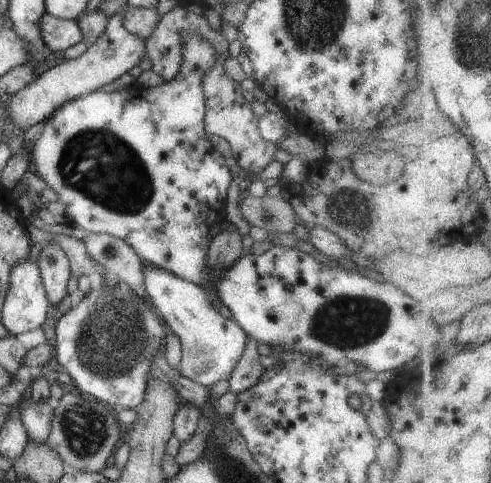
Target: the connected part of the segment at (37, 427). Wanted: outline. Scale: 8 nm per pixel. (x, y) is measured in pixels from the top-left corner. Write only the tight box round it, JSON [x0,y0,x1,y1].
[21,403,54,444]

